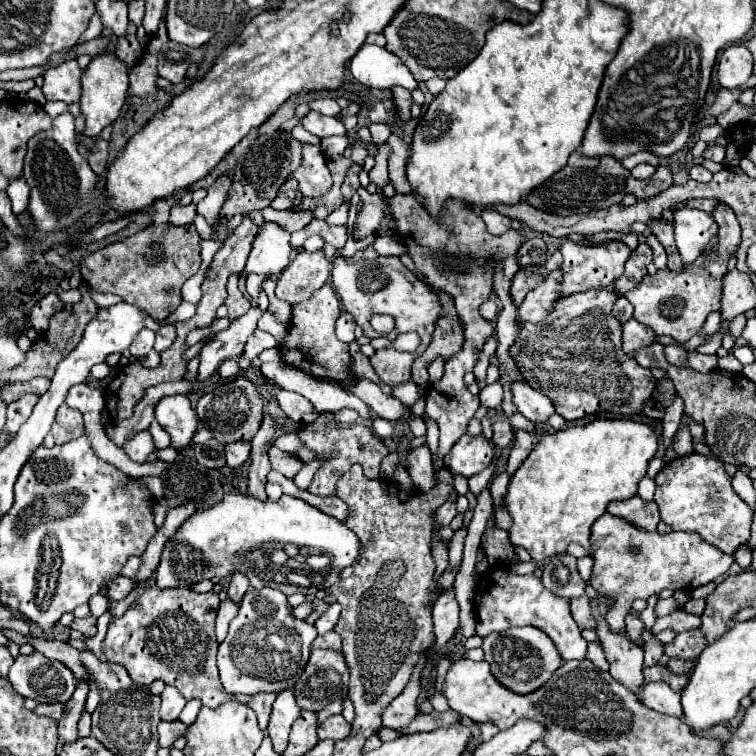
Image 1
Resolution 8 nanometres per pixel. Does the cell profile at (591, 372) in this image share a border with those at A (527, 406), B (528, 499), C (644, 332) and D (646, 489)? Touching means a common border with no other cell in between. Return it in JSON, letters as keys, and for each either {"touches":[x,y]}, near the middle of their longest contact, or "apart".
{"A":{"touches":[543,394]},"B":{"touches":[626,418]},"C":{"touches":[622,345]},"D":"apart"}

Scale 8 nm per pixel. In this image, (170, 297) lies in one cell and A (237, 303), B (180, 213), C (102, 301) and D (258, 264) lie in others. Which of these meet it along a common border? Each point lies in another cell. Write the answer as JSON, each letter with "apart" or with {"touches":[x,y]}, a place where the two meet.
{"A":"apart","B":{"touches":[179,225]},"C":{"touches":[105,292]},"D":"apart"}

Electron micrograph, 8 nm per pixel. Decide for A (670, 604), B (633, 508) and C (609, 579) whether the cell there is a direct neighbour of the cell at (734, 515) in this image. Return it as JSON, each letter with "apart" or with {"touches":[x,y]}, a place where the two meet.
{"A":"apart","B":{"touches":[658,508]},"C":{"touches":[704,540]}}

